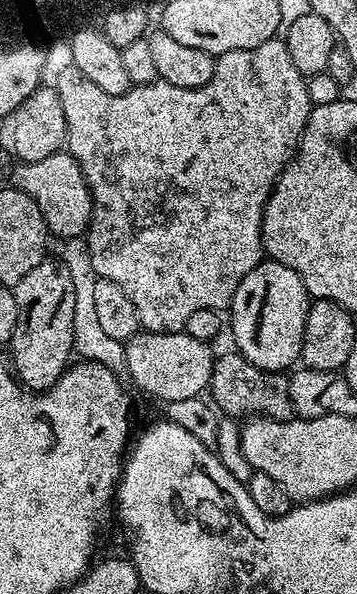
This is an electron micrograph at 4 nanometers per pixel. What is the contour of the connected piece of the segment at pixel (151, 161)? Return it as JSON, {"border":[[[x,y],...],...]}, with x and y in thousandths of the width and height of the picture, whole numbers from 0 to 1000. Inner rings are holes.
{"border":[[[765,66],[709,82],[613,91],[588,140],[541,150],[487,146],[440,133],[406,143],[373,143],[342,160],[297,160],[297,153],[263,146],[263,140],[252,140],[252,133],[241,133],[241,126],[230,126],[230,120],[199,106],[182,106],[160,120],[151,148],[162,167],[174,167],[174,194],[185,194],[188,256],[218,274],[258,330],[258,372],[246,377],[241,401],[252,438],[277,470],[308,470],[308,476],[331,476],[331,483],[353,490],[364,510],[375,510],[375,524],[387,524],[395,549],[420,561],[501,561],[518,552],[532,530],[569,519],[636,522],[650,512],[655,490],[667,490],[667,476],[734,438],[739,402],[728,384],[739,374],[739,343],[773,313],[784,290],[826,261],[877,178],[863,158],[863,138],[835,113],[824,113],[793,67]]]}

